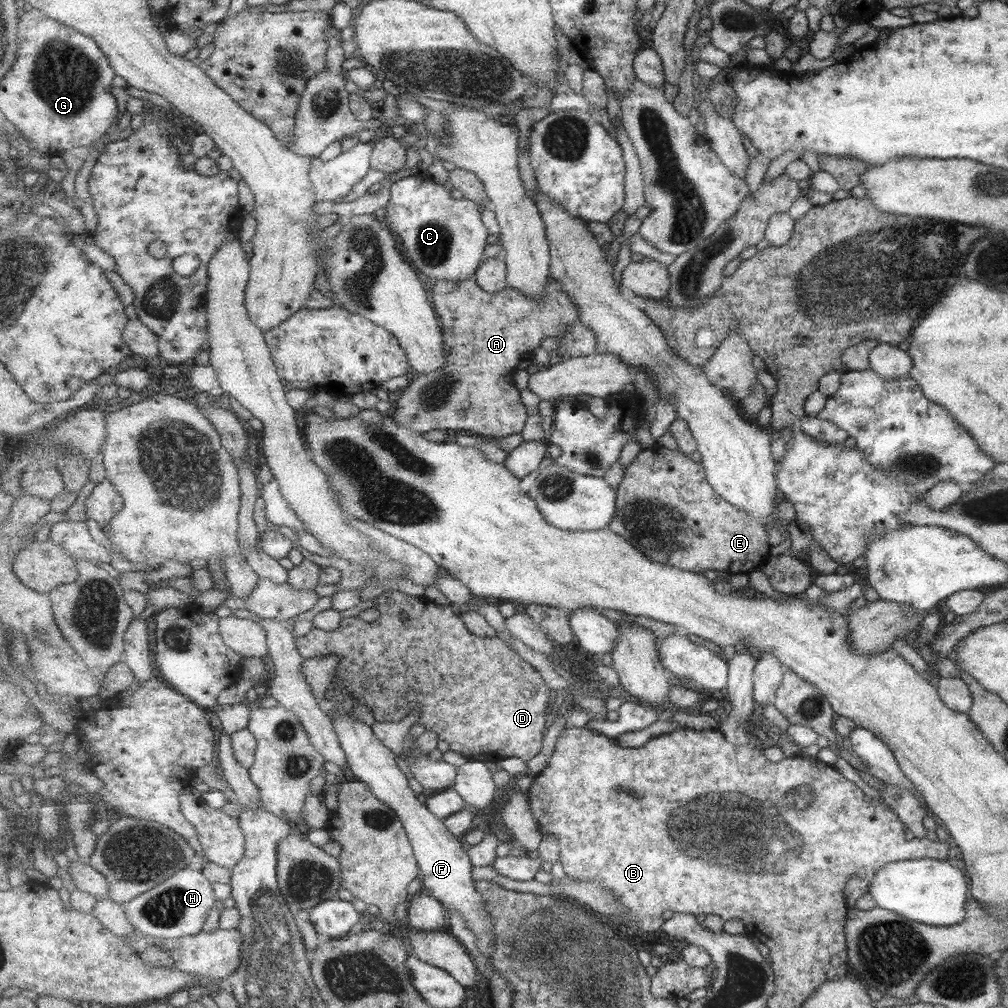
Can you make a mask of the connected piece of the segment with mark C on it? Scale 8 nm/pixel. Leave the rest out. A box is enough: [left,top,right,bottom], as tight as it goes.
[385,175,489,282]

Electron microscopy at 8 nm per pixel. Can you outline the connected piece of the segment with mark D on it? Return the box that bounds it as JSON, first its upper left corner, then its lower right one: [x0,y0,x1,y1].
[296,589,551,763]

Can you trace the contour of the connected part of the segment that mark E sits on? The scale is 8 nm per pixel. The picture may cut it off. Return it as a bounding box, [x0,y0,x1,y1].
[608,444,773,575]

